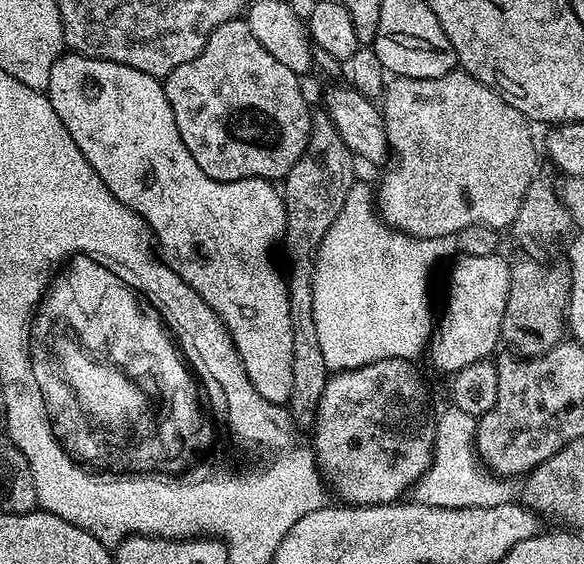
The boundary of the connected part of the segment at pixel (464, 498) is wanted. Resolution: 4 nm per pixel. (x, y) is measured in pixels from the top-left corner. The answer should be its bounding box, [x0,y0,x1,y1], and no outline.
[412,406,516,508]

